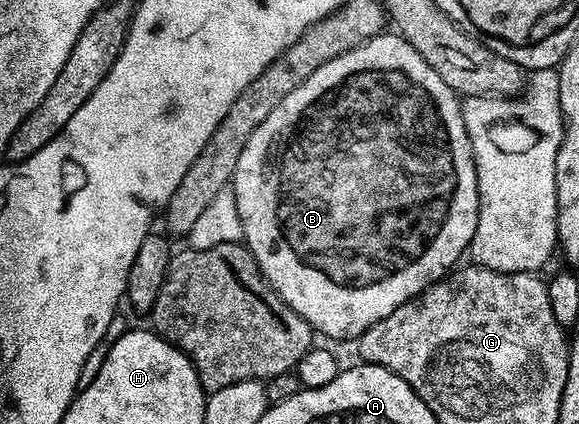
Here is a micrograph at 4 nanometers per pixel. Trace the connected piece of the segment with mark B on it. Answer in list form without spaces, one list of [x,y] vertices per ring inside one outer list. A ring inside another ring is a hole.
[[[395,31],[379,33],[376,37],[370,37],[365,43],[337,55],[337,59],[329,59],[321,67],[317,67],[317,71],[313,71],[313,75],[309,75],[309,79],[305,79],[305,83],[301,83],[301,87],[293,87],[293,91],[289,91],[289,95],[285,95],[285,99],[281,99],[281,103],[277,103],[277,107],[273,107],[273,112],[265,119],[265,123],[261,123],[257,127],[257,131],[253,131],[253,135],[249,135],[249,143],[245,143],[245,151],[241,151],[241,155],[237,159],[235,175],[232,177],[229,187],[235,192],[237,199],[237,215],[241,215],[243,241],[257,259],[259,270],[262,271],[267,284],[274,287],[275,294],[289,308],[297,311],[297,315],[301,315],[301,319],[305,319],[305,323],[309,323],[316,334],[324,333],[325,336],[332,337],[335,341],[347,341],[350,337],[351,340],[357,339],[366,329],[373,327],[373,323],[381,323],[381,319],[385,319],[385,315],[393,315],[393,311],[397,311],[397,307],[401,307],[401,303],[413,299],[418,293],[424,293],[433,282],[443,280],[460,264],[459,256],[462,253],[464,256],[470,250],[479,218],[479,188],[475,174],[475,157],[471,154],[469,135],[465,131],[460,98],[445,83],[445,79],[441,79],[441,75],[437,75],[437,71],[433,71],[433,67],[429,67],[429,63],[425,63],[425,59],[421,59],[421,55],[417,55],[415,48]]]

